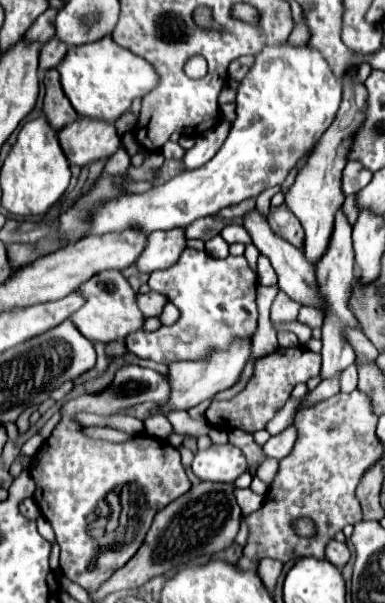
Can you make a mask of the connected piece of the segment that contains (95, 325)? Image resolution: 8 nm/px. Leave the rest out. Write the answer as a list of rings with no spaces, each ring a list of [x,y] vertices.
[[[110,269],[110,271],[96,273],[88,281],[84,281],[76,289],[76,293],[84,297],[84,305],[76,313],[72,313],[68,319],[72,319],[76,329],[90,341],[110,343],[116,339],[124,339],[128,333],[140,329],[144,323],[144,317],[140,315],[140,309],[136,307],[136,301],[134,301],[136,293],[132,291],[132,287],[128,285],[128,281],[124,279],[120,271]]]

